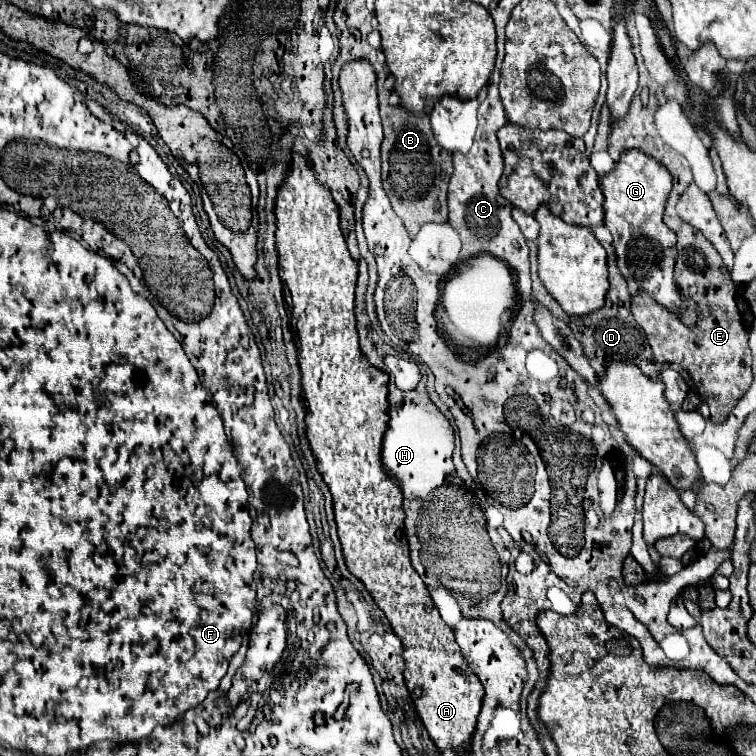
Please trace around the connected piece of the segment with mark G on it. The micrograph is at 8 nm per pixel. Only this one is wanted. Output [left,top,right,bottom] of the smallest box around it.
[600,150,696,326]

